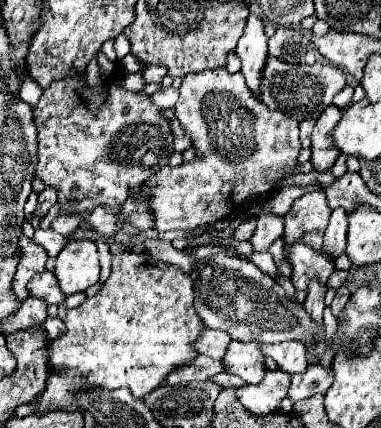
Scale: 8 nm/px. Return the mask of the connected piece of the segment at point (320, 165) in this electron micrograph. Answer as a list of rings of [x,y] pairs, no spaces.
[[[328,106],[320,118],[316,120],[314,132],[312,132],[312,166],[318,172],[330,170],[340,156],[340,150],[334,146],[334,126],[340,122],[342,110],[338,106]]]

